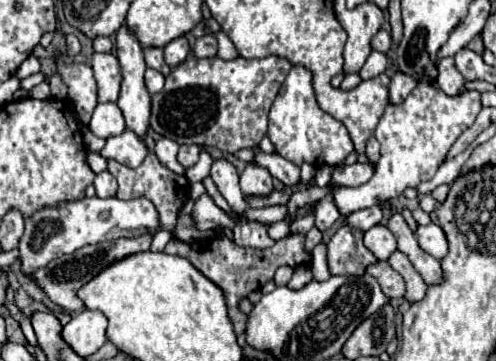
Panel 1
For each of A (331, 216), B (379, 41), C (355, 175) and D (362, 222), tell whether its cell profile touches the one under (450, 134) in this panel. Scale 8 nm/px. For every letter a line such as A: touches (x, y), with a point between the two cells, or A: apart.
A: touches (335, 203)
B: apart
C: touches (359, 185)
D: touches (361, 209)

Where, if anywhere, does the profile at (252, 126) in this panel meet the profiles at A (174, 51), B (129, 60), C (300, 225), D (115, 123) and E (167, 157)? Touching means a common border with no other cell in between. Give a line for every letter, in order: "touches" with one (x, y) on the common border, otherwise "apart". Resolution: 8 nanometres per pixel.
A: touches (182, 62)
B: touches (150, 111)
C: apart
D: apart
E: touches (171, 139)

